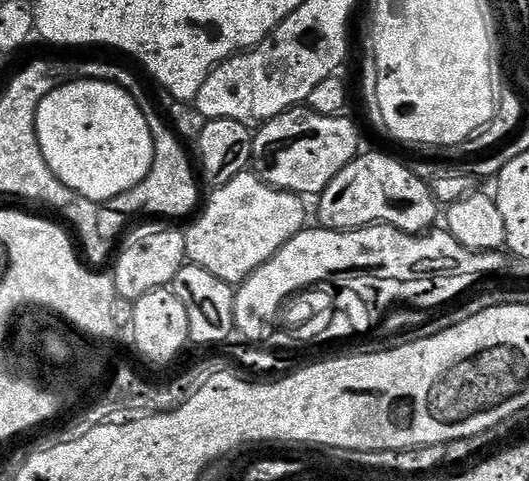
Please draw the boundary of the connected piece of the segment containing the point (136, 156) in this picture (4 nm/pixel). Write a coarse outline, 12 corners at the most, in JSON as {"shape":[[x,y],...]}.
{"shape":[[99,79],[37,109],[55,176],[100,205],[153,165],[145,113]]}

